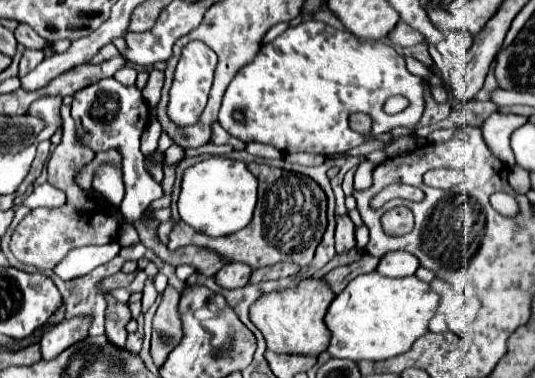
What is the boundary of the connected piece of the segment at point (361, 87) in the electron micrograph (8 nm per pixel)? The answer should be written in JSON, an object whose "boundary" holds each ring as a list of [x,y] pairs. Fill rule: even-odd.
{"boundary":[[[306,20],[294,28],[282,32],[276,40],[262,44],[256,58],[244,66],[230,86],[226,88],[218,124],[234,138],[242,142],[262,142],[278,148],[280,152],[310,152],[310,154],[338,154],[362,144],[362,136],[348,124],[350,114],[364,112],[372,118],[372,134],[380,136],[394,128],[414,128],[424,112],[424,80],[406,70],[404,58],[384,42],[362,42],[350,32],[336,30],[324,22]],[[390,96],[406,96],[410,106],[400,114],[386,114],[384,102]],[[240,110],[244,120],[234,120],[234,112]]]}

